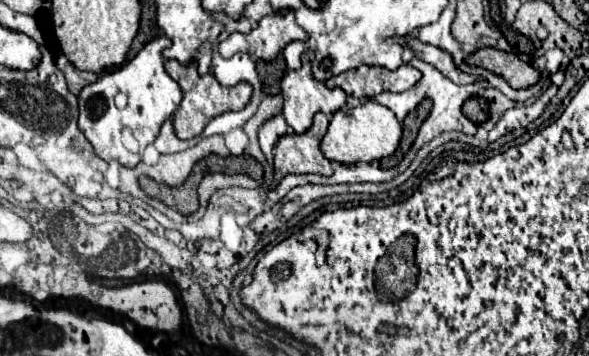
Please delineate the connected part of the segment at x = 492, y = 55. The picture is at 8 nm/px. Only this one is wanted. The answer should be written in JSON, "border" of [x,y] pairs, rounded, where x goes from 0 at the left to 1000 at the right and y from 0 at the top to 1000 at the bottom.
{"border":[[[815,135],[808,152],[815,163],[818,191],[852,213],[876,253],[900,247],[913,230],[913,197],[903,180],[883,169],[869,146],[852,146],[852,140],[839,140],[839,135]]]}

